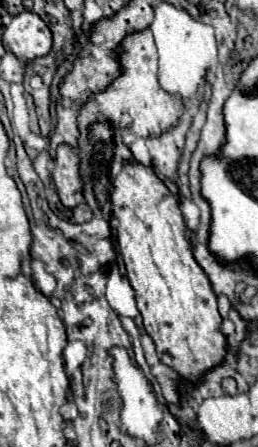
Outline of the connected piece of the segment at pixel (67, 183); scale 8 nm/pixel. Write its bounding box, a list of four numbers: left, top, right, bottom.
[51,144,83,208]

